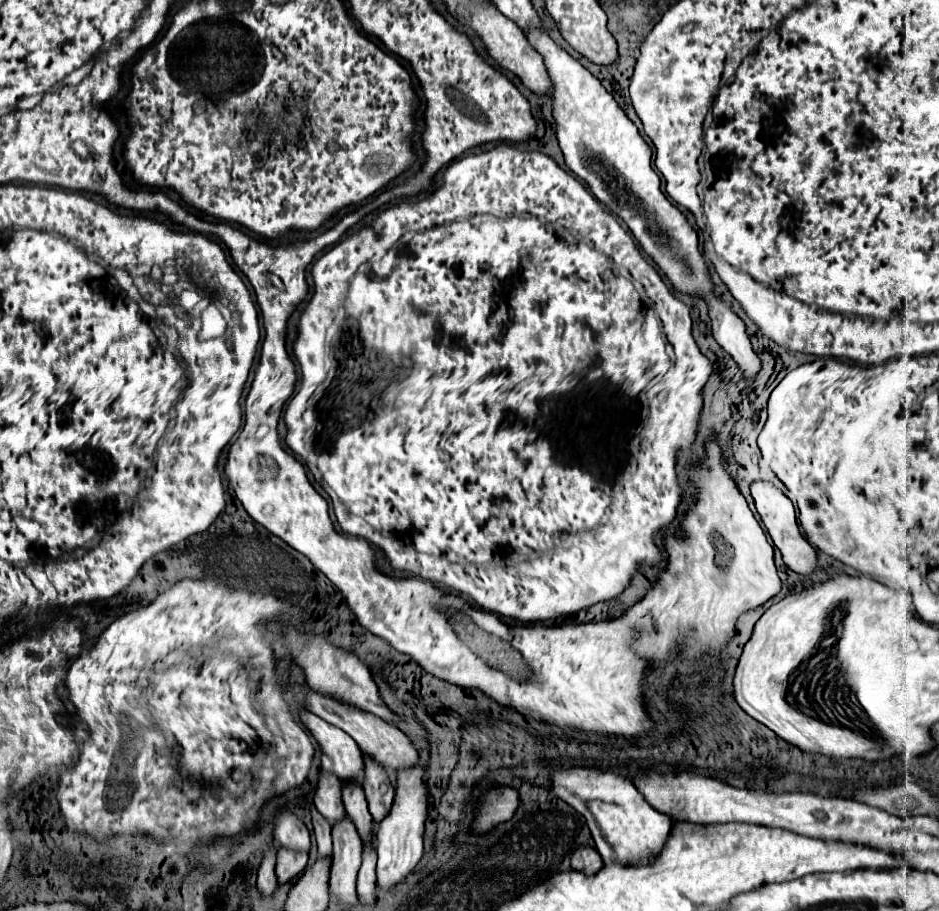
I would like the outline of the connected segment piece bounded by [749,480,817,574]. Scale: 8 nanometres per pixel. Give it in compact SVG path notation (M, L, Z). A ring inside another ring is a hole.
M755 480L749 484L751 490L751 498L755 502L755 514L759 518L759 522L763 524L771 544L781 552L783 562L799 574L811 574L817 568L817 552L815 548L805 540L805 536L801 534L801 528L795 520L795 506L791 504L791 500L779 490L775 488L771 482L765 480Z

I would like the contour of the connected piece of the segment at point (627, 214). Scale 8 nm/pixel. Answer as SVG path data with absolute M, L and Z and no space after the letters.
M541 26L533 28L533 32L525 32L525 38L543 56L549 80L553 80L553 118L567 168L587 182L595 198L611 214L619 216L629 226L633 238L643 252L653 258L659 270L665 272L675 292L689 296L711 294L715 284L699 252L697 232L687 222L685 214L661 192L661 180L651 166L651 148L641 138L637 126L627 118L603 84L555 44Z

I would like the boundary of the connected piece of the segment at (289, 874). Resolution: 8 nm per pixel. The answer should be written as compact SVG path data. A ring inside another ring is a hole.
M287 848L277 850L277 878L279 884L285 884L287 880L295 878L299 872L303 872L307 866L307 854L305 852L293 852Z

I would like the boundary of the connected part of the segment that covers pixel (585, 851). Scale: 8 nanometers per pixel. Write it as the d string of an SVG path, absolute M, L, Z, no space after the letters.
M581 846L571 854L571 868L579 870L579 872L595 874L601 870L601 866L603 866L603 860L601 860L599 852L591 846Z

